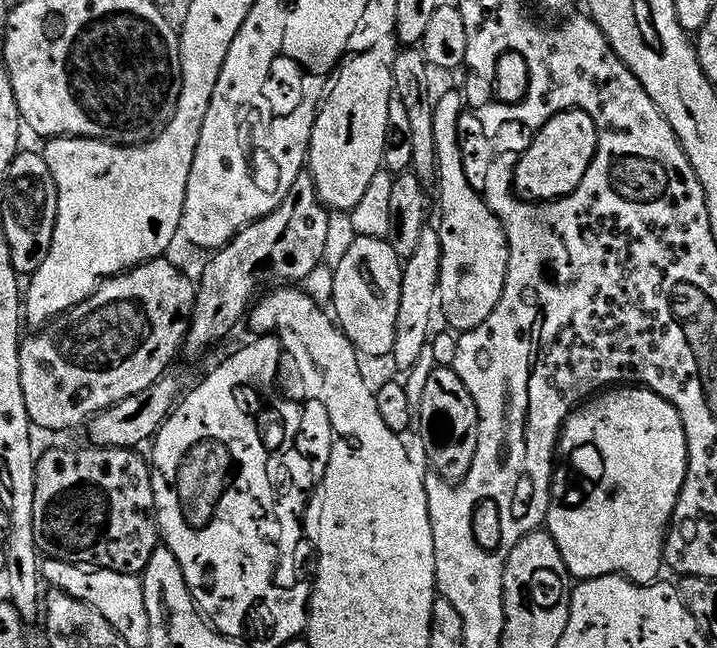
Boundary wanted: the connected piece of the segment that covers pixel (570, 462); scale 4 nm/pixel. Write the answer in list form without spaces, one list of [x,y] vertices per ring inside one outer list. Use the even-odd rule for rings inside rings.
[[[625,387],[622,390],[597,395],[595,398],[589,399],[583,406],[577,407],[572,415],[564,421],[554,460],[557,460],[556,468],[561,473],[556,472],[552,476],[552,505],[548,508],[546,531],[554,538],[554,542],[560,551],[560,557],[568,567],[569,577],[581,581],[602,578],[603,576],[624,576],[633,584],[641,586],[657,583],[661,579],[660,568],[665,567],[665,537],[672,523],[672,515],[675,512],[680,491],[683,490],[683,482],[688,468],[687,430],[685,421],[680,416],[680,411],[668,400],[663,400],[657,392],[649,392],[645,388],[628,389]],[[576,460],[580,464],[588,463],[588,468],[579,468],[576,465]]]

